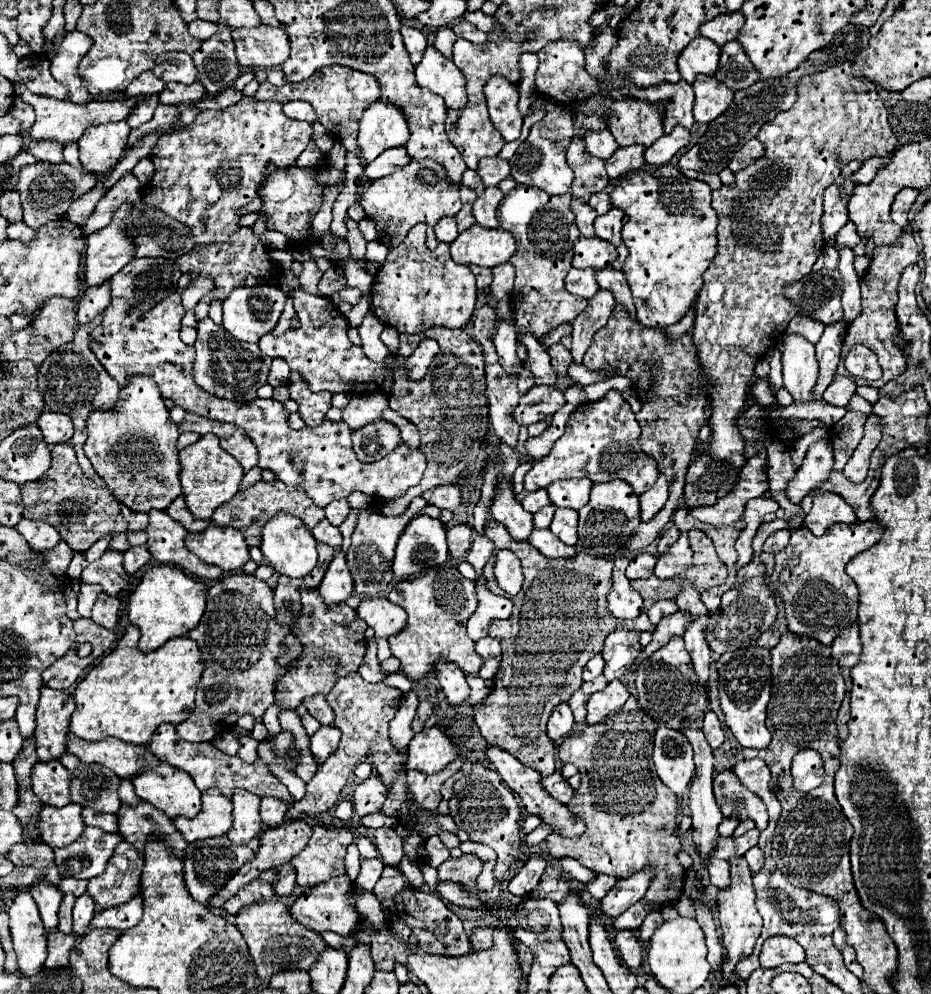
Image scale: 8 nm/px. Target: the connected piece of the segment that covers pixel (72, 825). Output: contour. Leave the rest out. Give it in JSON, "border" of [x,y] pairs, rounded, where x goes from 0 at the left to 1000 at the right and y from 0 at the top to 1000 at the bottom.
{"border":[[[73,809],[69,813],[45,811],[37,825],[41,831],[41,843],[56,853],[77,849],[90,833],[86,823],[86,811],[82,809]]]}

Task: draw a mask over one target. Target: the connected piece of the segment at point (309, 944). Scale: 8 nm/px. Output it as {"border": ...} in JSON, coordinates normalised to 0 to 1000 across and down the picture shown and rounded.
{"border":[[[290,905],[290,907],[277,907],[277,909],[266,909],[253,920],[253,932],[260,938],[266,956],[273,964],[277,982],[290,984],[296,978],[309,976],[309,974],[322,974],[322,976],[333,976],[337,966],[346,960],[346,954],[350,954],[346,942],[342,938],[335,938],[320,930],[309,913],[301,905]]]}

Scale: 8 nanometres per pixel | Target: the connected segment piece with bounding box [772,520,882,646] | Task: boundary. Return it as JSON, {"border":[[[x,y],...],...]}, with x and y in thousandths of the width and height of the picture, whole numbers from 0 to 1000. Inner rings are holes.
{"border":[[[917,525],[917,527],[894,527],[885,539],[874,539],[868,531],[851,535],[849,547],[834,557],[834,569],[829,575],[829,588],[842,604],[844,624],[849,636],[857,640],[870,640],[892,650],[896,640],[913,628],[917,628],[922,616],[922,590],[909,577],[909,567],[924,555],[937,551],[947,539],[943,525]],[[846,571],[849,584],[840,588],[836,577]]]}

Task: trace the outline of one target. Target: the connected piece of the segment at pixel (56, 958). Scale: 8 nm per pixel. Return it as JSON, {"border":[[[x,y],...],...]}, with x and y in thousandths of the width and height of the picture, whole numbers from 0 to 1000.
{"border":[[[62,934],[52,938],[52,964],[49,964],[49,974],[69,974],[73,972],[73,962],[75,956],[82,950],[79,940],[69,940]]]}

